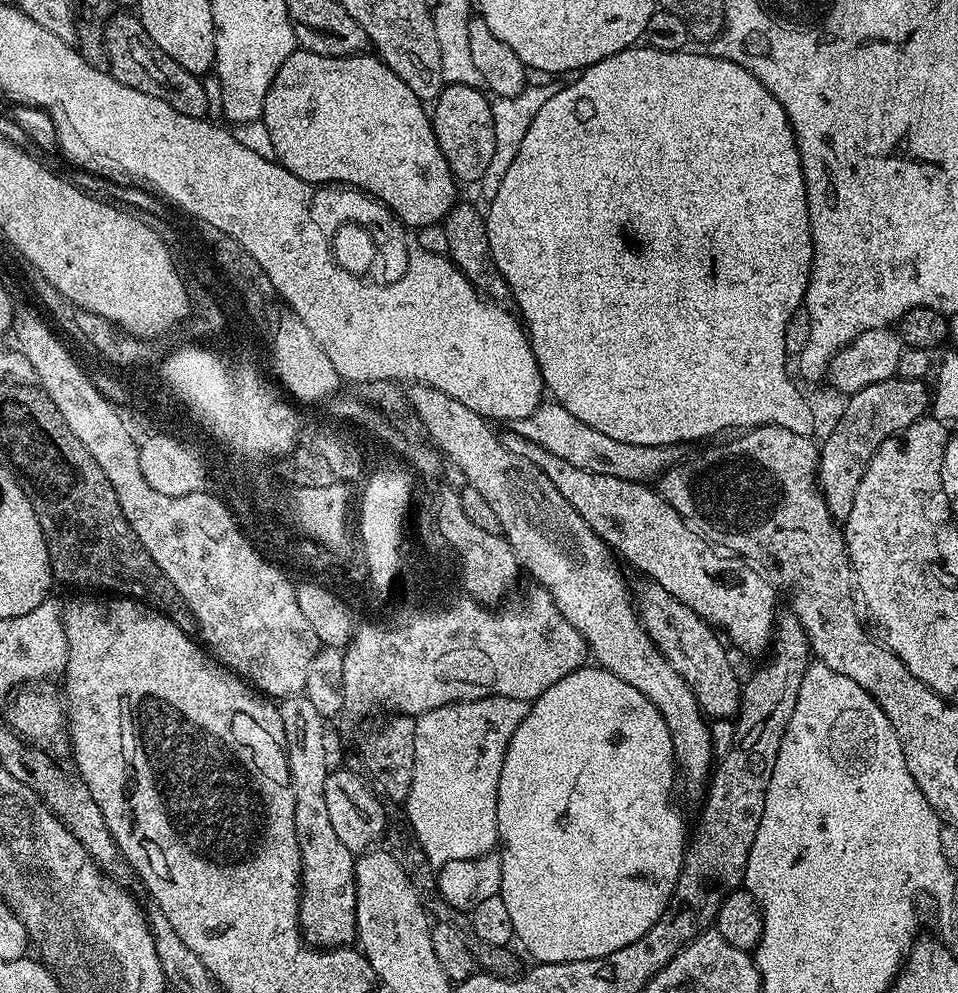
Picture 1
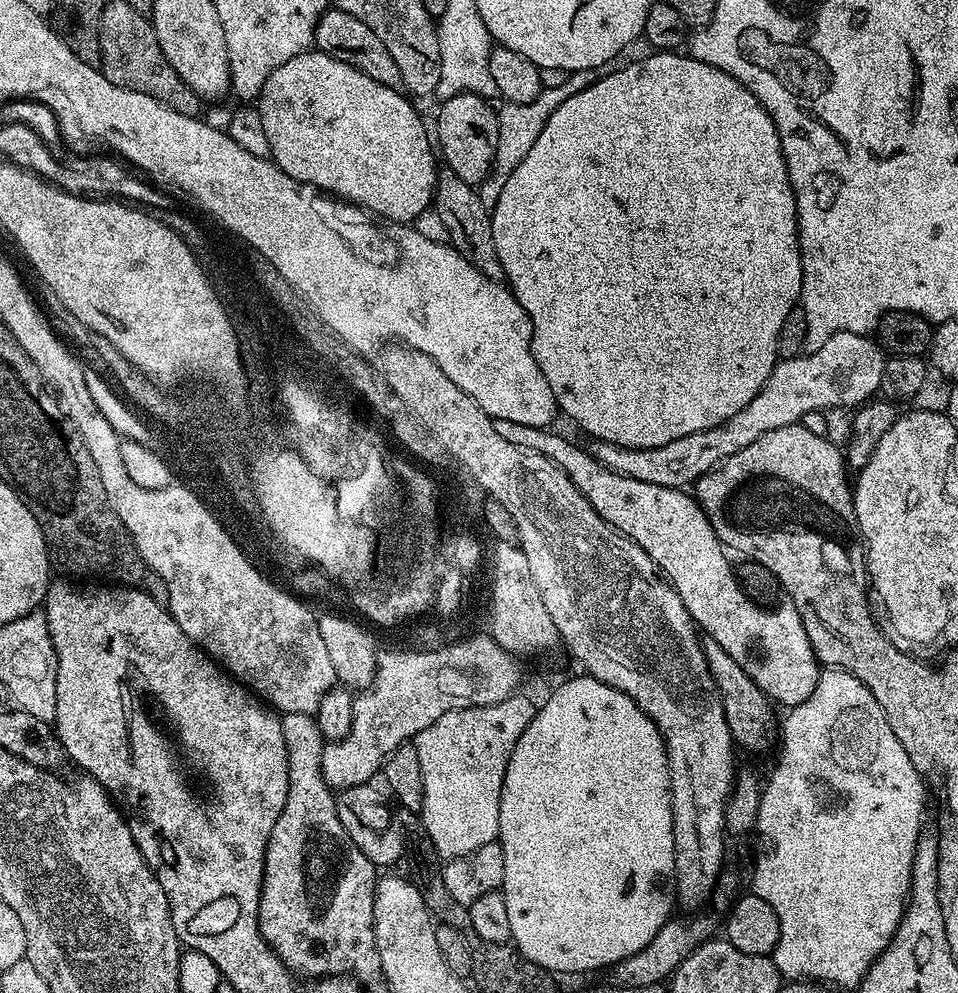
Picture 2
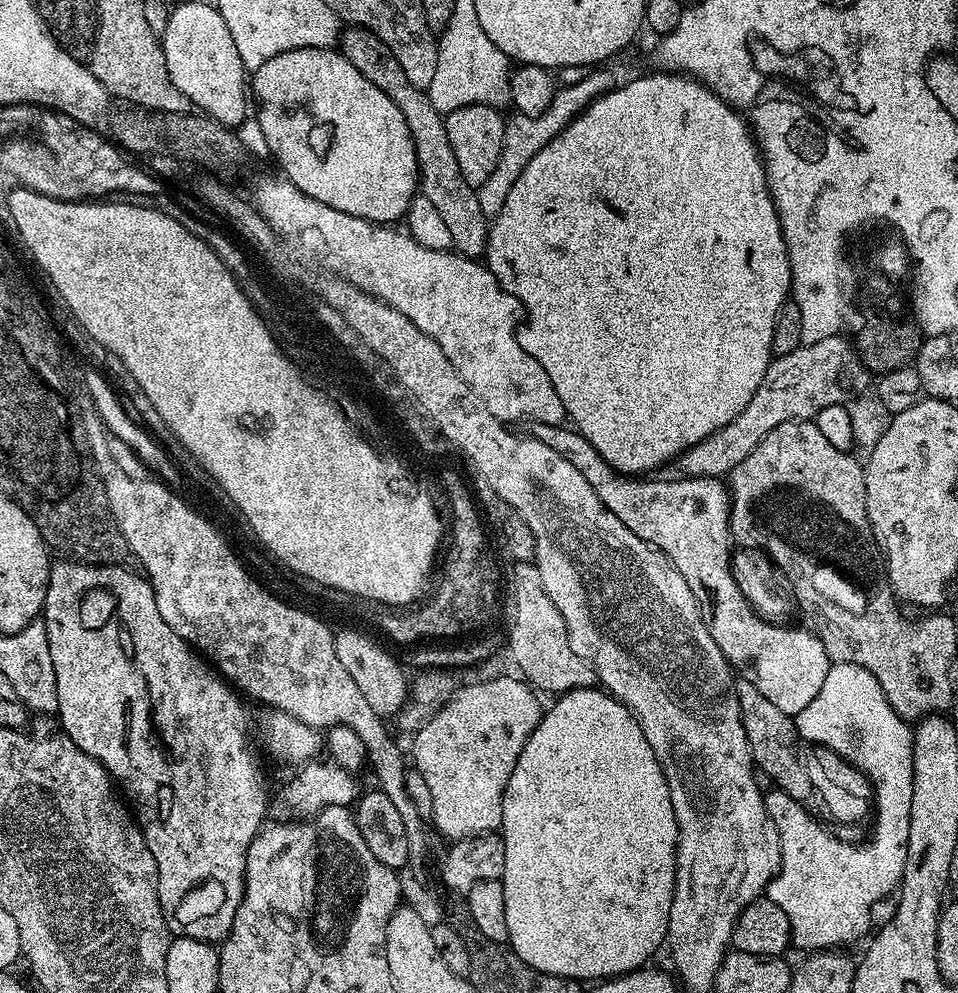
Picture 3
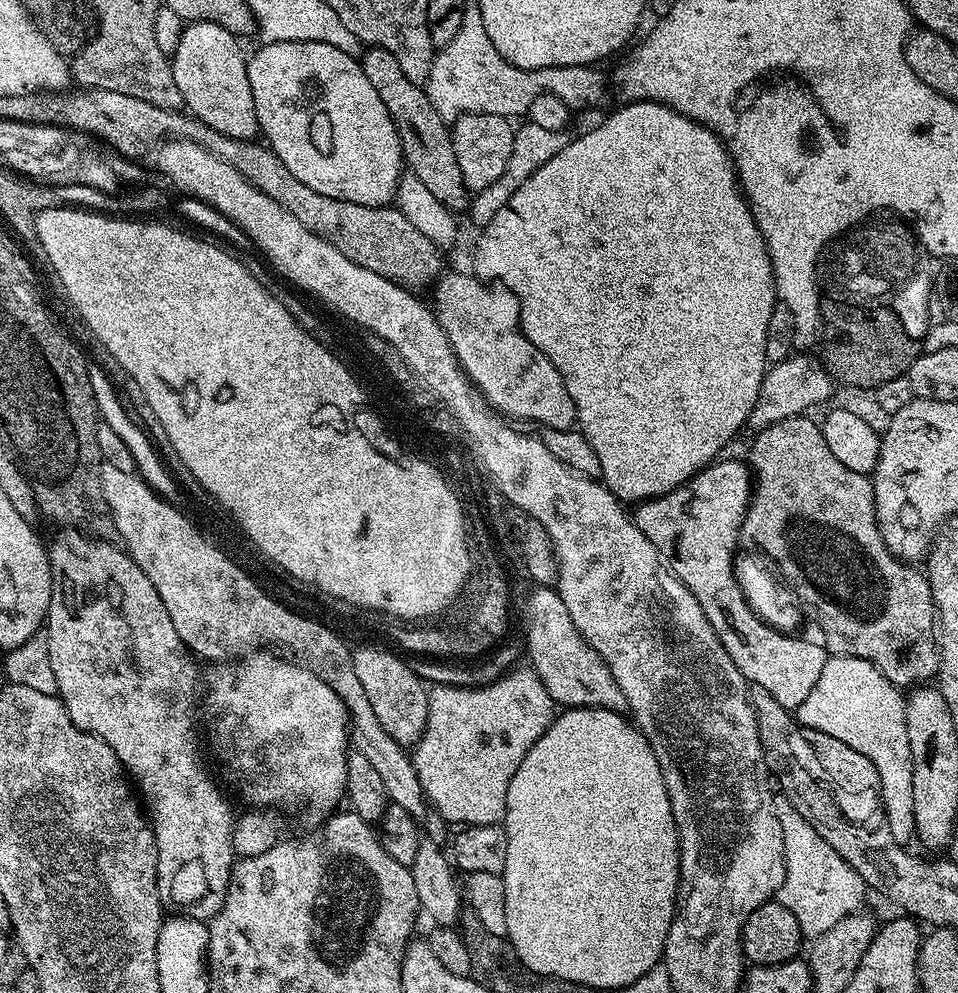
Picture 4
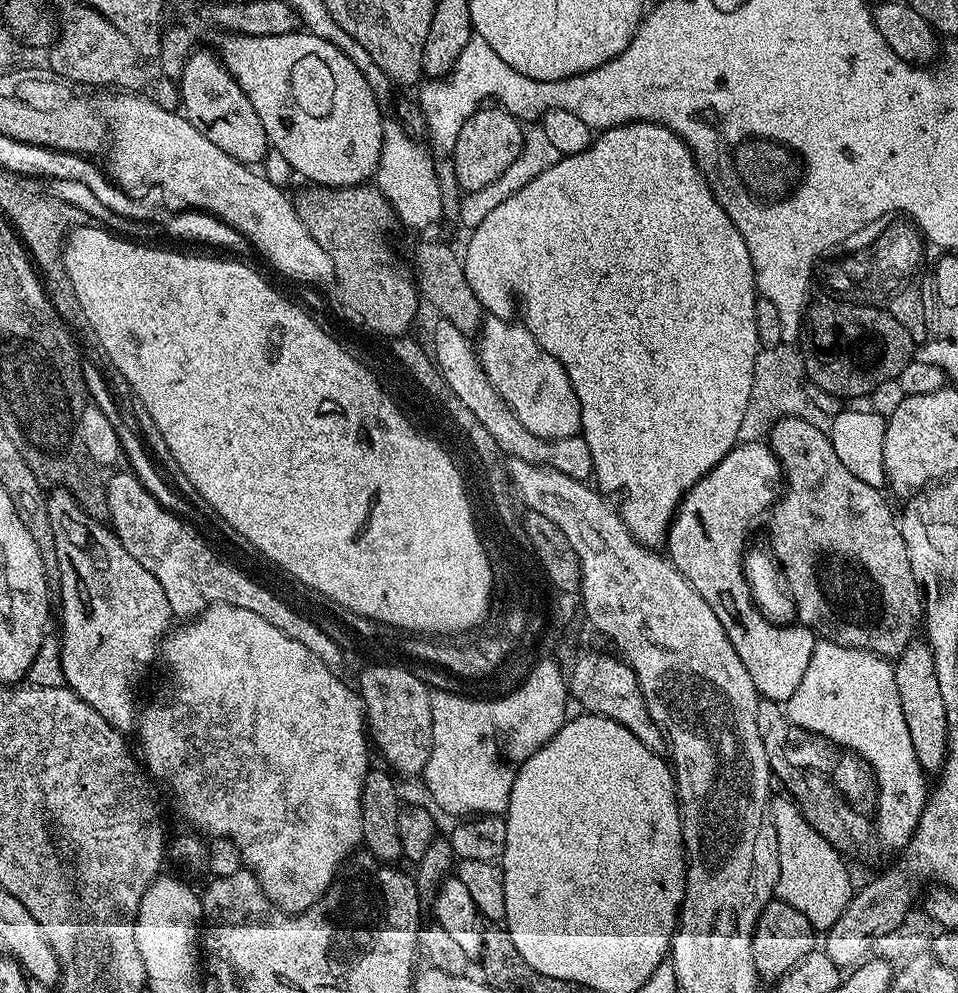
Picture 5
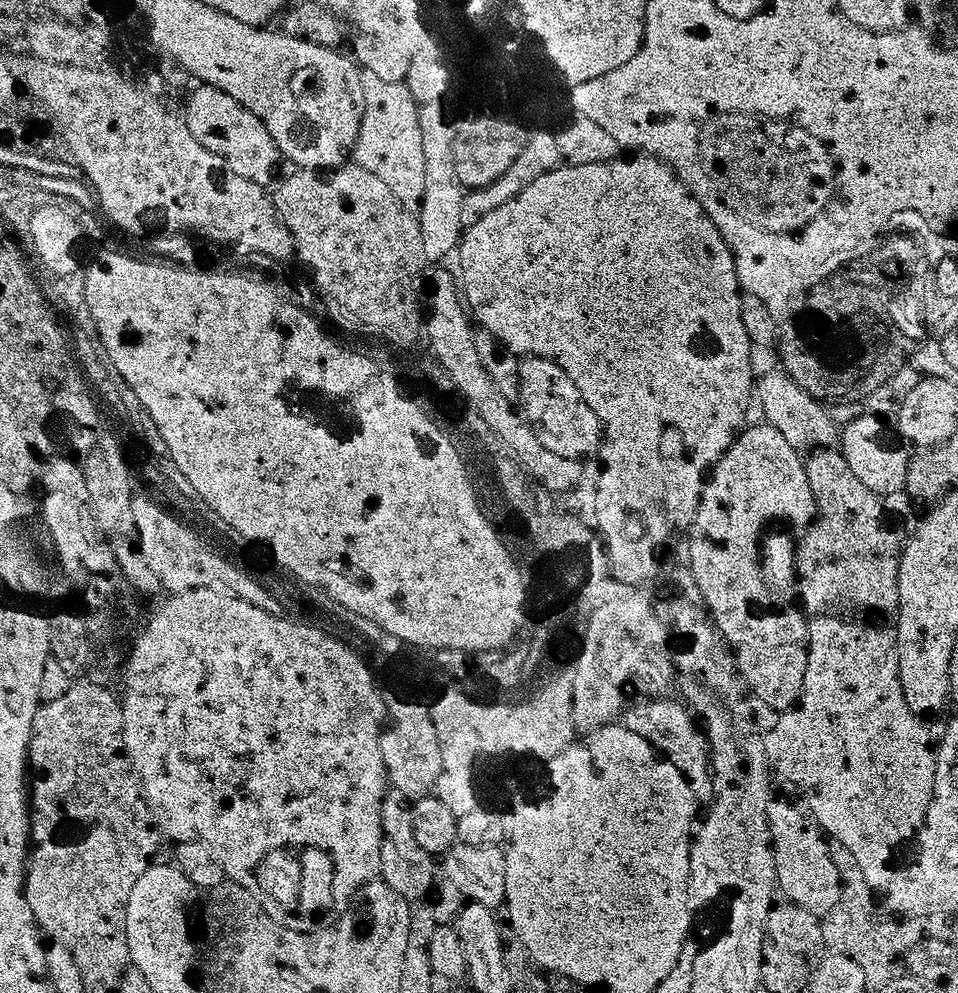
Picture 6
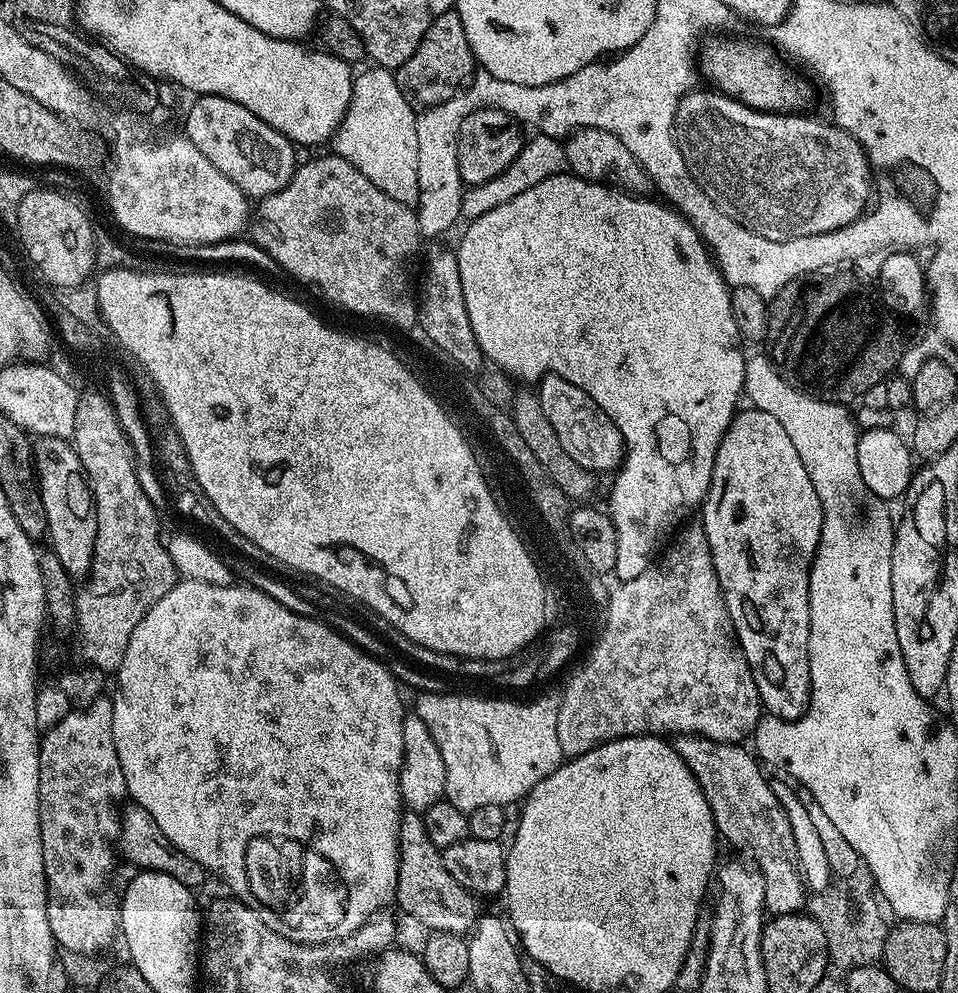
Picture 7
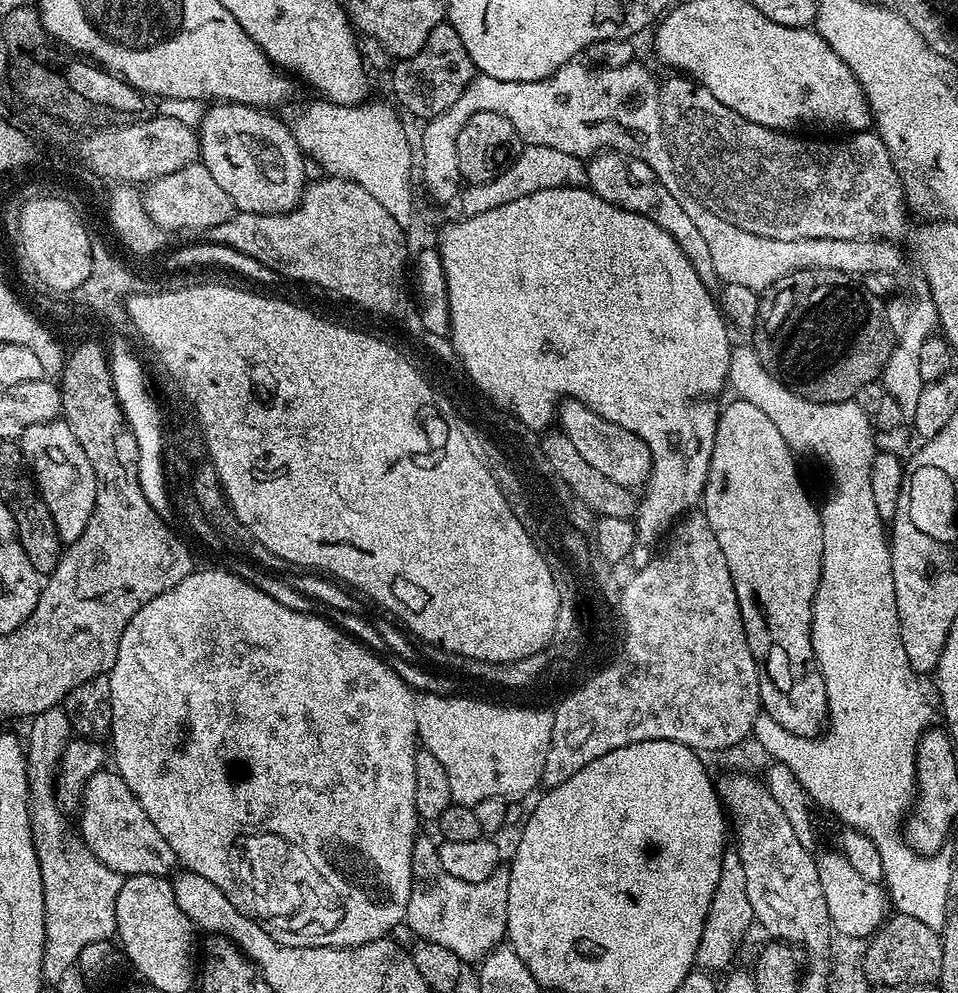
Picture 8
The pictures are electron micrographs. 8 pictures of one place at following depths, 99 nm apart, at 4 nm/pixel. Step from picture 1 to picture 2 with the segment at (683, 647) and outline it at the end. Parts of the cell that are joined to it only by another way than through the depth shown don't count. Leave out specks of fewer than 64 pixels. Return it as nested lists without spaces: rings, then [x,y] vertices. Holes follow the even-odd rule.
[[[705,639],[703,645],[712,681],[716,684],[716,692],[726,714],[726,724],[730,726],[733,745],[740,747],[741,744],[748,752],[764,752],[771,744],[773,747],[778,740],[778,716],[776,720],[768,697],[752,681],[750,674],[746,674],[746,670],[742,670],[742,666],[738,666],[738,662],[734,662],[734,658],[730,658],[730,654],[718,646],[718,642]]]

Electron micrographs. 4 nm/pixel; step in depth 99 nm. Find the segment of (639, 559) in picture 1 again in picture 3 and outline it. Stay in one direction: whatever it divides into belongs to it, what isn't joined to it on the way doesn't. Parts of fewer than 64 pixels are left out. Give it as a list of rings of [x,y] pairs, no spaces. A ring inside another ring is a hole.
[[[533,423],[530,432],[536,439],[546,442],[550,450],[558,450],[558,454],[562,454],[562,458],[566,458],[566,462],[570,462],[570,466],[574,466],[574,470],[578,470],[578,474],[582,474],[582,478],[586,478],[590,486],[594,486],[594,494],[598,494],[602,506],[610,510],[610,514],[614,514],[614,518],[618,518],[618,522],[622,522],[626,530],[634,530],[638,538],[642,538],[653,548],[660,549],[678,570],[678,574],[686,578],[686,586],[690,586],[698,602],[700,613],[706,622],[706,630],[710,630],[710,638],[714,638],[718,650],[722,650],[724,657],[738,673],[739,679],[750,682],[750,686],[755,686],[765,698],[770,698],[770,702],[774,702],[774,706],[778,706],[782,714],[793,718],[806,710],[810,702],[814,702],[818,690],[822,690],[822,682],[826,682],[830,667],[824,643],[815,631],[807,627],[783,628],[786,627],[783,623],[765,619],[744,597],[736,573],[733,572],[733,553],[728,552],[730,493],[723,479],[715,476],[685,476],[675,478],[676,480],[652,480],[656,478],[625,476],[624,473],[611,468],[602,458],[602,454],[598,454],[598,450],[594,450],[590,442],[586,442],[584,435],[571,426]]]

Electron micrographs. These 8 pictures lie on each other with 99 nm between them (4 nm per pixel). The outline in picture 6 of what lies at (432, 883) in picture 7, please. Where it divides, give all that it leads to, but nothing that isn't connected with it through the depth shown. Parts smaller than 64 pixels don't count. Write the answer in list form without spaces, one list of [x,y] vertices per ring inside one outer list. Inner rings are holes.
[[[393,790],[385,791],[382,802],[382,846],[380,847],[380,874],[394,894],[402,894],[402,898],[409,902],[420,902],[432,888],[432,864],[434,858],[414,839],[414,829],[411,827],[410,814],[412,805],[402,794]]]

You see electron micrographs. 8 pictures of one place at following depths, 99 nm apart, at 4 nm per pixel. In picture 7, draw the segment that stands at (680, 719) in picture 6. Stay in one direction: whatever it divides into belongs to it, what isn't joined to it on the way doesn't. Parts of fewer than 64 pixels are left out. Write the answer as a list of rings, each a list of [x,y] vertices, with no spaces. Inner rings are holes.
[[[677,735],[674,740],[674,747],[677,754],[690,766],[694,778],[702,786],[706,794],[706,802],[712,811],[712,817],[716,823],[717,833],[724,836],[732,844],[738,847],[752,848],[751,859],[755,867],[760,869],[764,879],[764,907],[769,913],[784,916],[788,912],[798,912],[805,907],[806,889],[803,880],[800,878],[800,869],[796,867],[794,846],[794,834],[790,830],[790,820],[786,818],[776,797],[775,787],[766,777],[760,773],[761,765],[757,757],[746,747],[739,743],[724,744],[721,741],[712,741],[710,738],[695,735]]]

